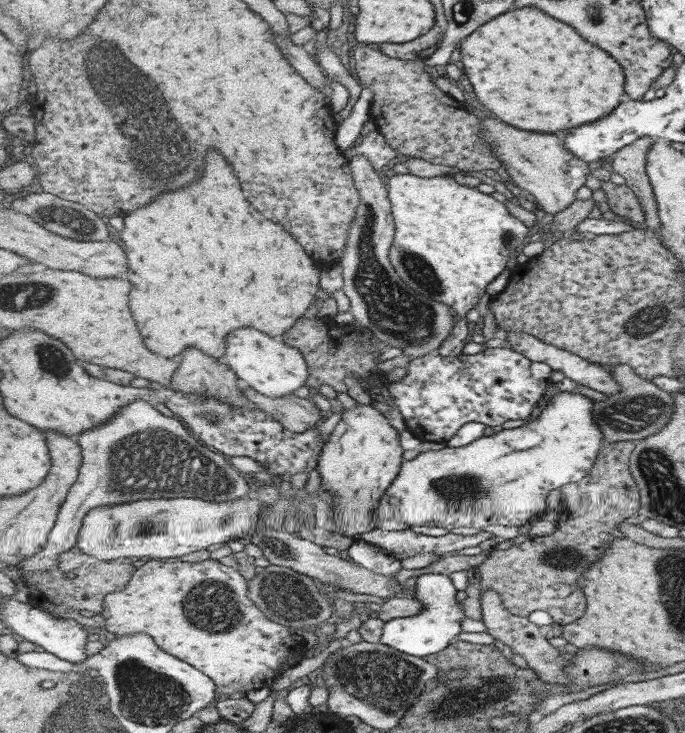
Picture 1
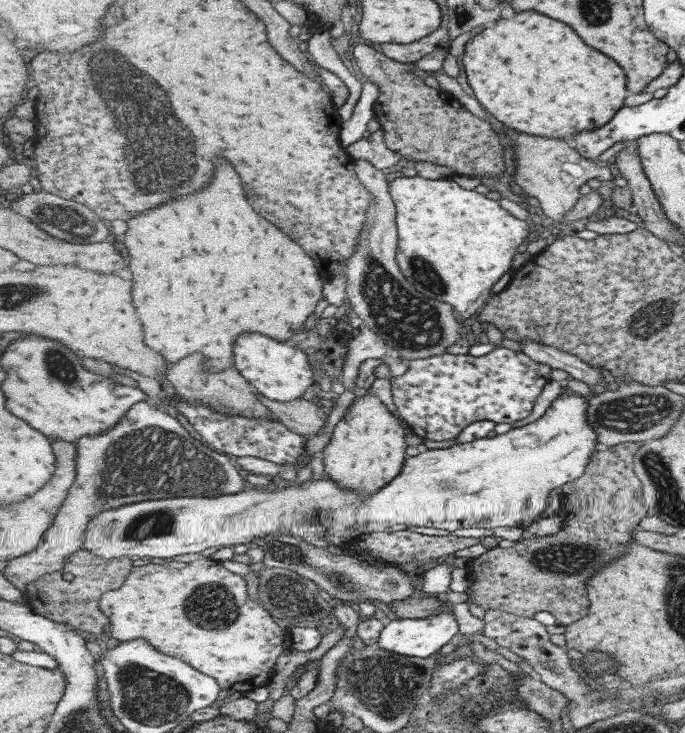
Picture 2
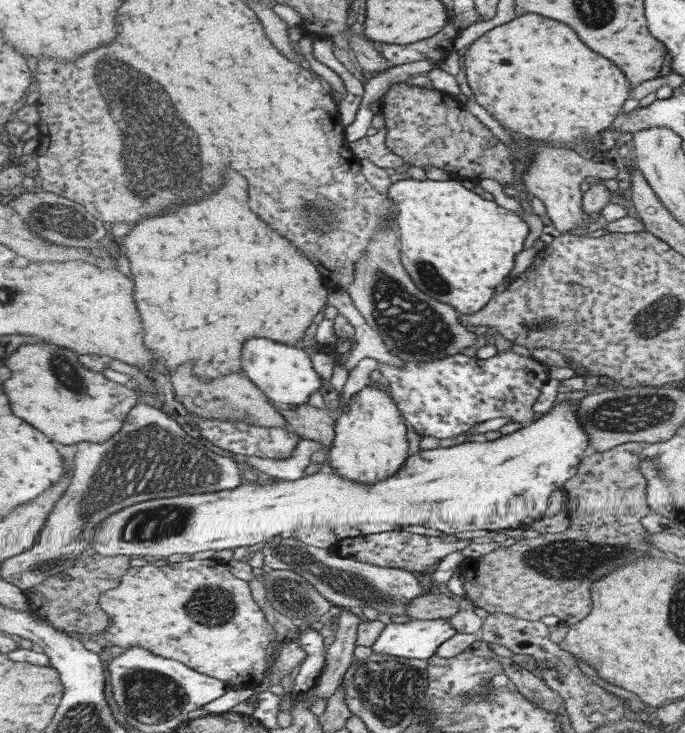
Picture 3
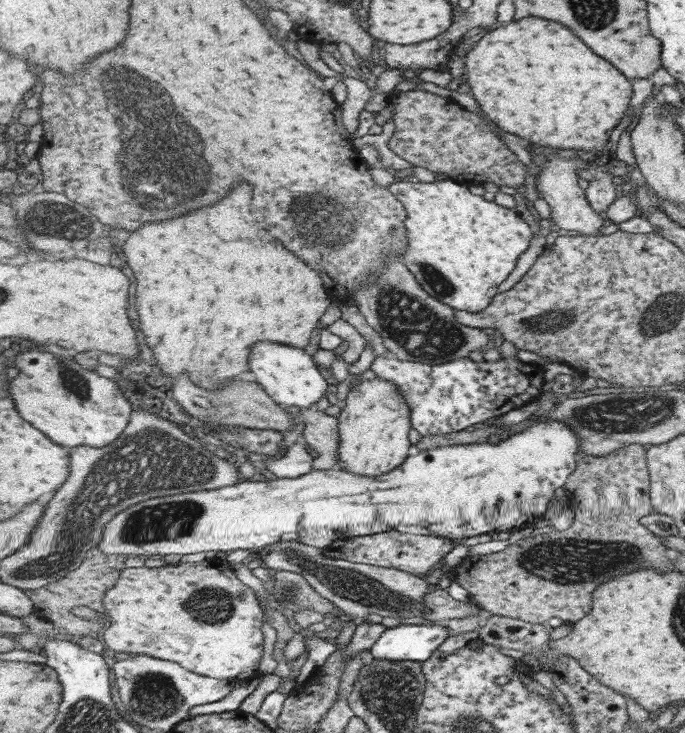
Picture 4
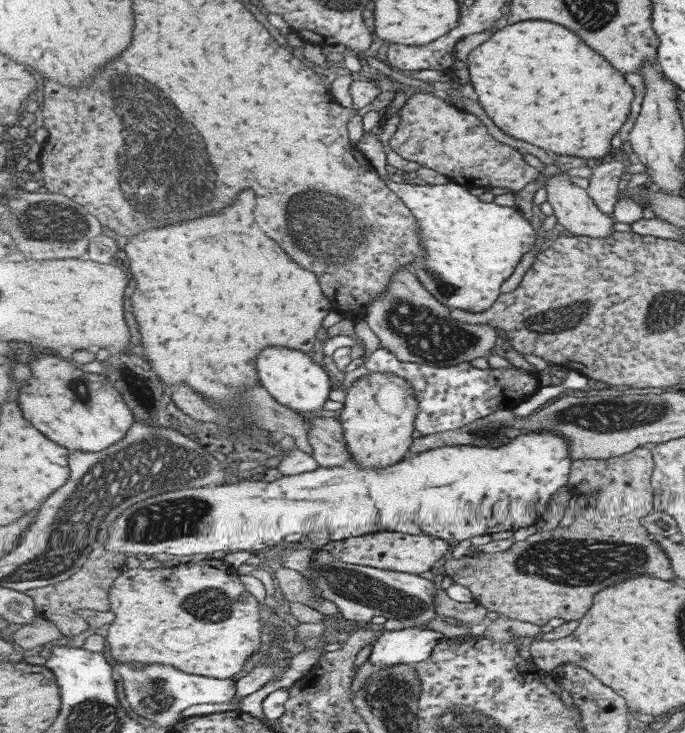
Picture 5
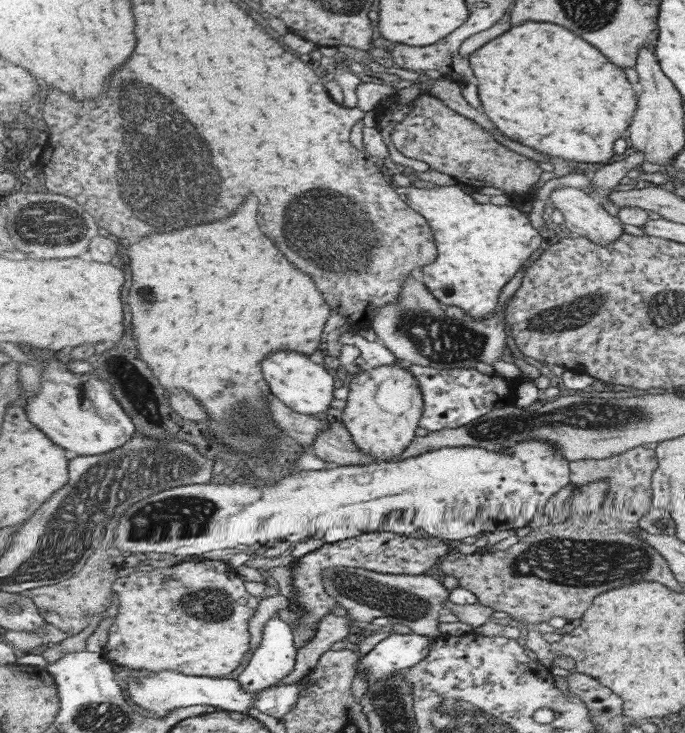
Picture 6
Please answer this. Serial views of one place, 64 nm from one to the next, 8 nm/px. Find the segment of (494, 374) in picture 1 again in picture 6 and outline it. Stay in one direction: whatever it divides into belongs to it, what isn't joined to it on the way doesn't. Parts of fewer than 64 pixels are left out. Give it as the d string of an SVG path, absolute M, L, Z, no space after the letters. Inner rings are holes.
M352 330L342 334L342 336L340 335L338 343L341 347L357 346L362 351L362 365L366 368L373 369L379 366L401 364L395 353L391 352L381 339L377 342L370 342ZM406 364L412 374L419 380L426 400L426 411L423 412L419 426L428 432L454 429L473 423L474 420L507 404L516 404L517 380L507 377L488 376L476 368L471 369L437 369Z

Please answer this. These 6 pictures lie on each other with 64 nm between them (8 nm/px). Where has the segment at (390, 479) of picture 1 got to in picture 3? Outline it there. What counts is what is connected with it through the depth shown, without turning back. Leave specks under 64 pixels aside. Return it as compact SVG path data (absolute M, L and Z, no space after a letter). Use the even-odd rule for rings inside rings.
M371 384L353 395L343 414L336 420L336 438L329 449L329 469L343 477L367 483L379 483L402 470L411 453L409 450L409 426L391 390L385 392Z

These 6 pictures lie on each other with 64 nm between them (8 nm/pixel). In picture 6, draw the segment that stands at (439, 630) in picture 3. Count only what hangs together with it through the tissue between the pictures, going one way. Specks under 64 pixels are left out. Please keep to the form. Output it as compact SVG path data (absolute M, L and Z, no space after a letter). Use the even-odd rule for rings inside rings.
M392 632L389 636L379 641L364 657L359 658L359 672L367 678L369 685L375 684L383 680L389 675L397 674L397 672L405 672L411 667L417 666L422 660L425 660L434 646L435 639L441 636L421 636L415 632L408 634L398 634Z

